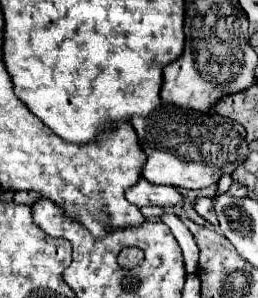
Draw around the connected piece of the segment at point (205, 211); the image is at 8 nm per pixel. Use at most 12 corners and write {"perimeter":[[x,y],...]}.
{"perimeter":[[201,197],[195,203],[203,219],[217,225],[217,215],[213,211],[213,199]]}

